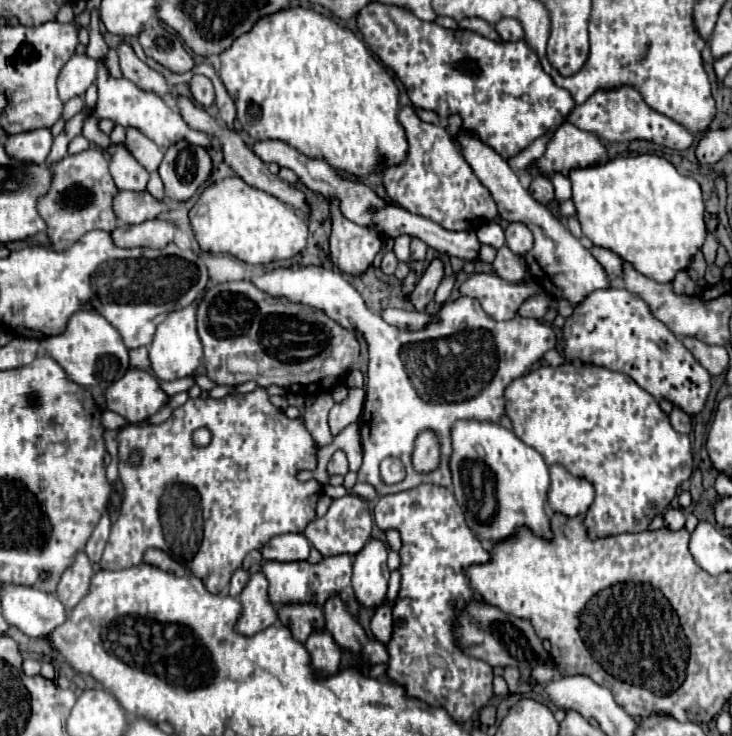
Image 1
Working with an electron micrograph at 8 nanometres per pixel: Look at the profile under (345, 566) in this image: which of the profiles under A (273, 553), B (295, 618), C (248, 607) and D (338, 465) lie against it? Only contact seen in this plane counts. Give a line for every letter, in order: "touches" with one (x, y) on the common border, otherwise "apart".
A: touches (286, 561)
B: touches (301, 603)
C: touches (266, 589)
D: apart

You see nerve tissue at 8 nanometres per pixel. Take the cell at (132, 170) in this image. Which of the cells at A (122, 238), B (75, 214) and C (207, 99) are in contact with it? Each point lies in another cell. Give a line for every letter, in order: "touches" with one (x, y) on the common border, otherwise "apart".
A: apart
B: touches (109, 172)
C: apart

